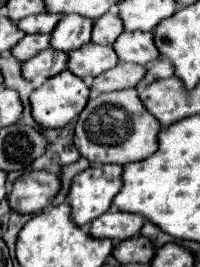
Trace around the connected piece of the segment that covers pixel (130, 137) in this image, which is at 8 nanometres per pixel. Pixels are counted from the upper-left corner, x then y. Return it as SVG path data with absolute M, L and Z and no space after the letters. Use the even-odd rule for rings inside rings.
M134 88L112 92L112 94L96 94L90 98L86 112L78 116L76 130L74 130L74 144L82 158L90 160L92 164L128 164L136 160L144 160L146 156L152 156L158 148L158 132L160 124L154 120L152 114L148 114L142 106L142 112L128 112L132 104L132 110L136 110L136 104L140 104L138 94ZM114 110L114 112L108 112ZM120 110L120 112L116 112Z

